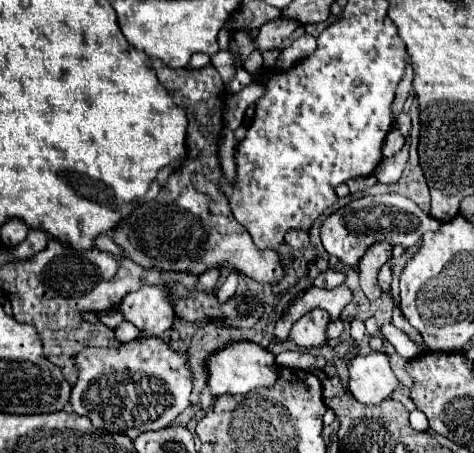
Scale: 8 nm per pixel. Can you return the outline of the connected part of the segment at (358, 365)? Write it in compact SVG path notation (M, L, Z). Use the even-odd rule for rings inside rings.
M375 351L357 355L349 363L349 391L363 405L375 405L397 389L397 377L389 367L387 355Z

